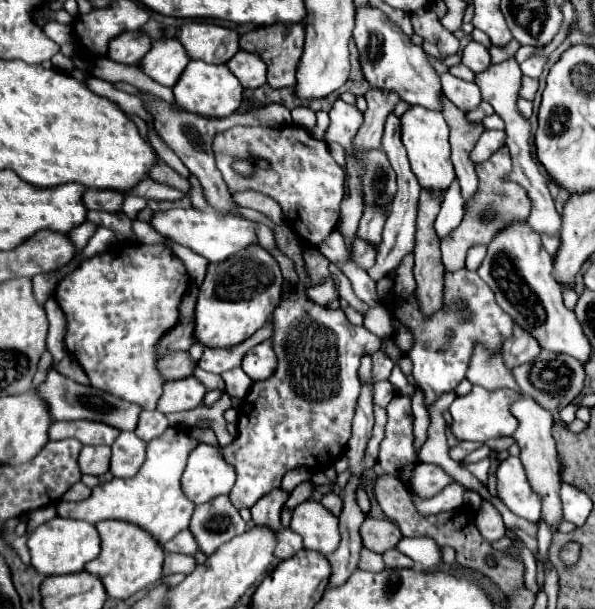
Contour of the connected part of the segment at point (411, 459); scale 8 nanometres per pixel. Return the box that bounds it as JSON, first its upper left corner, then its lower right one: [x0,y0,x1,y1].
[379,395,419,493]

